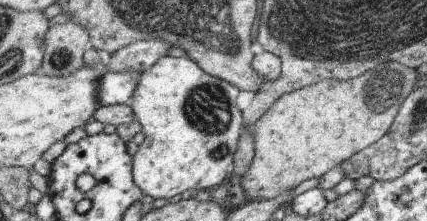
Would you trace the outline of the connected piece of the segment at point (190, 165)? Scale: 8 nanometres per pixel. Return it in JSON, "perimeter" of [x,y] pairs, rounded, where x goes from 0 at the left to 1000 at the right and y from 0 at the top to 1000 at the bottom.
{"perimeter":[[[438,253],[372,267],[363,294],[330,330],[316,448],[307,466],[319,543],[335,566],[337,638],[314,701],[314,814],[344,905],[415,905],[433,864],[452,873],[518,842],[543,792],[560,620],[569,611],[569,498],[560,493],[560,398],[532,362],[489,339],[457,271]]]}

